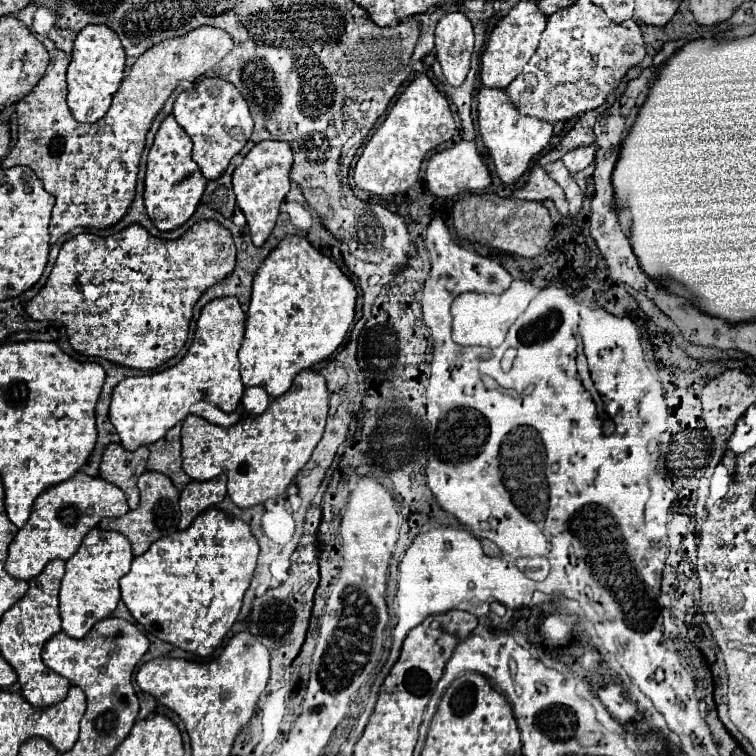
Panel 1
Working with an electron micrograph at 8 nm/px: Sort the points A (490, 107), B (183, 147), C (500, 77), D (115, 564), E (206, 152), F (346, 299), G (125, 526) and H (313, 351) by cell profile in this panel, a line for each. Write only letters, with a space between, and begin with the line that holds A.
A
B
C
D
E
F H
G

